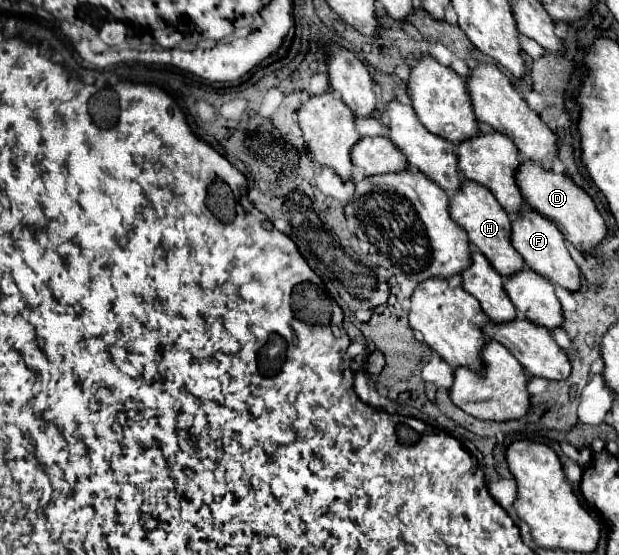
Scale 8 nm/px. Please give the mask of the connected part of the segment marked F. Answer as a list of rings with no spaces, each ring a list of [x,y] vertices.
[[[524,209],[520,215],[514,217],[514,223],[512,223],[512,245],[524,257],[526,265],[532,271],[536,271],[538,275],[546,277],[554,285],[560,285],[560,287],[568,289],[570,293],[574,293],[574,291],[578,291],[582,287],[580,271],[578,271],[574,259],[570,257],[570,251],[566,249],[562,233],[558,231],[558,227],[554,223],[550,223],[546,217],[538,215],[538,211]]]

